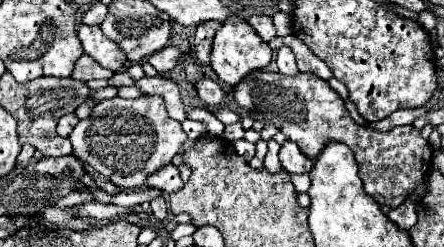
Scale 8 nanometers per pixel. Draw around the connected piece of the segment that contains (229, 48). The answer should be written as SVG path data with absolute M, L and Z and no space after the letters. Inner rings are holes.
M230 16L222 28L214 36L214 46L212 46L212 56L210 56L210 66L218 74L218 78L230 86L238 84L248 72L266 68L272 60L272 50L270 46L250 28L250 24L244 18Z

